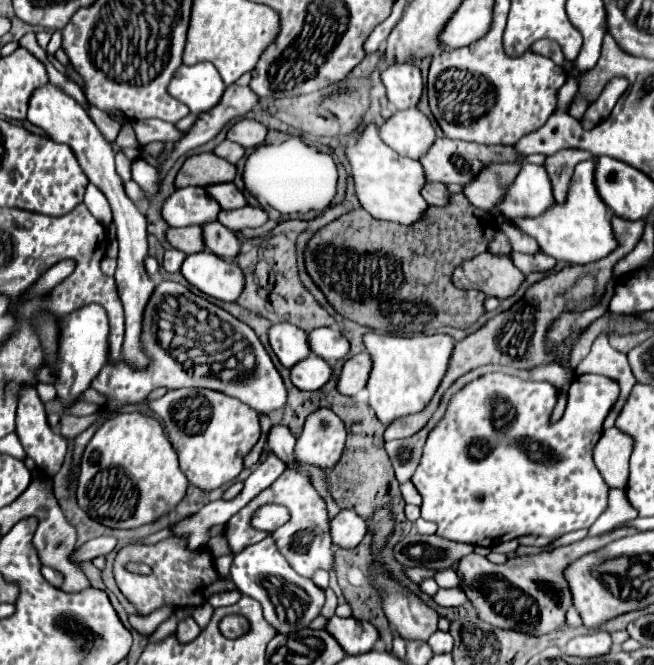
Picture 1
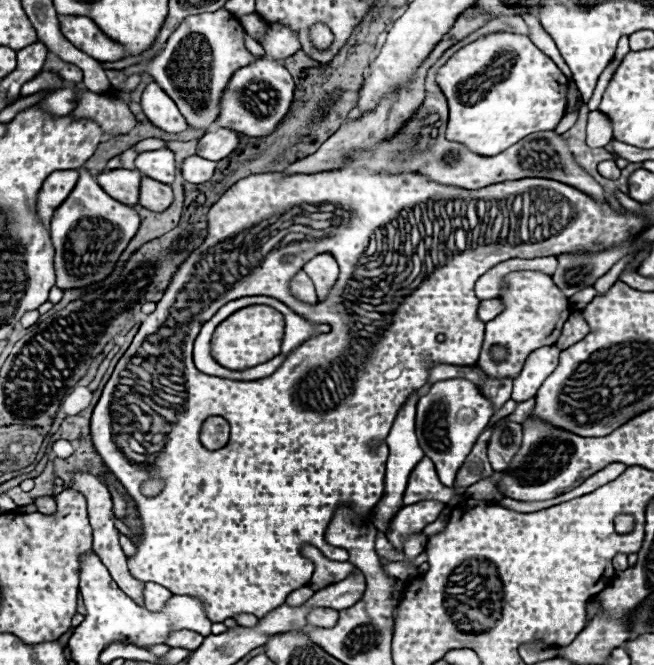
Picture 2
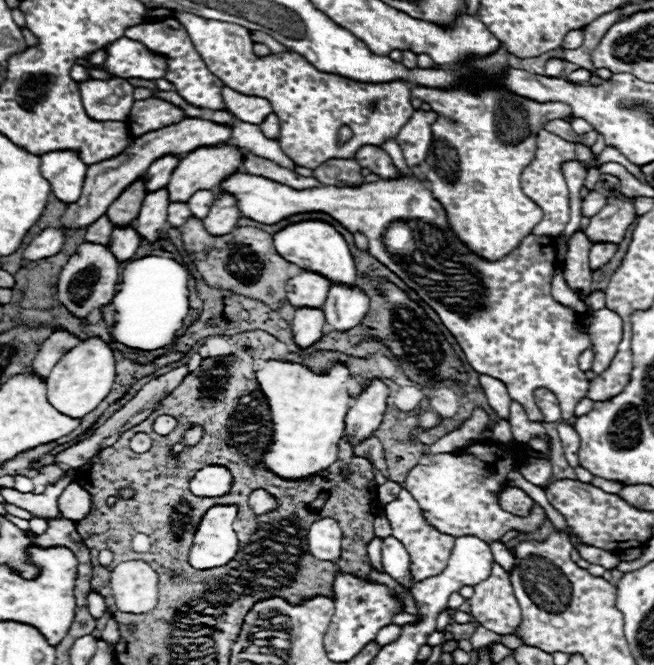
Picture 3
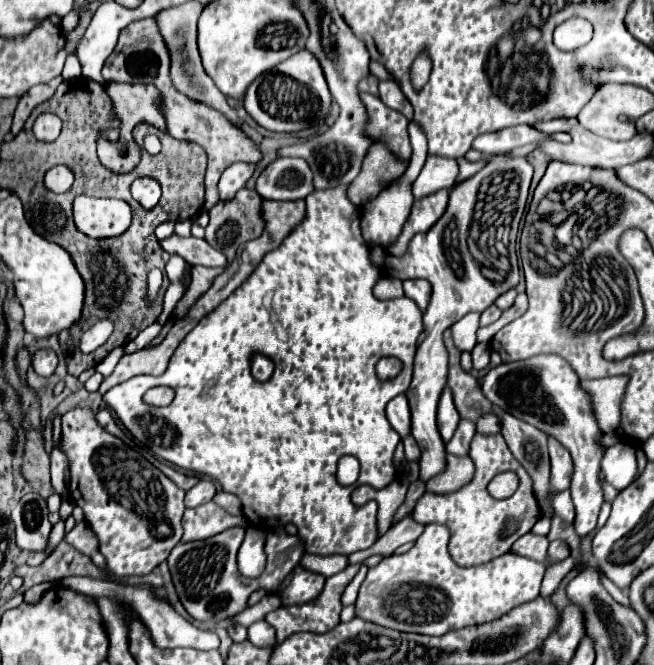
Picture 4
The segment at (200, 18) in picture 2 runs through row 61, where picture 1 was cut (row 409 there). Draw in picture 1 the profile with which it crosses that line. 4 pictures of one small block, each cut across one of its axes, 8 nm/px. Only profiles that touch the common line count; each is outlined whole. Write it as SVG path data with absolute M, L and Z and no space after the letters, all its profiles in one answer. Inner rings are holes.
M168 390L162 398L146 400L146 404L162 418L170 442L178 452L180 470L184 472L188 482L206 492L220 488L222 484L228 484L240 474L244 456L254 448L262 434L258 412L218 390Z

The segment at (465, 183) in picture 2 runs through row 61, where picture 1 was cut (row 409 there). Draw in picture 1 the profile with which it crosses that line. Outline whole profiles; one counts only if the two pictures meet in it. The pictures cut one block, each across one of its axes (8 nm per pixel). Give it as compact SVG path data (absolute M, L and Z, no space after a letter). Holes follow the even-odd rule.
M442 396L442 402L436 410L436 414L430 418L430 422L422 428L422 432L418 432L416 436L412 438L404 438L404 440L392 440L392 442L386 442L386 452L394 464L394 472L396 472L396 478L400 484L404 482L410 482L414 472L416 472L416 466L420 464L420 458L422 458L422 448L424 448L424 442L428 438L428 434L436 428L434 424L438 420L442 420L442 416L446 414L446 408L448 408L448 400L446 396Z

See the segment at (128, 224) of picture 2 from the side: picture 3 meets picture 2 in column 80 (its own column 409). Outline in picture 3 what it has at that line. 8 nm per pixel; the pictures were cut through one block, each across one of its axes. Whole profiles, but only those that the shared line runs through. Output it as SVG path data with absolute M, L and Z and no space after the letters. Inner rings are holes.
M384 142L384 150L402 172L400 178L378 180L360 188L316 186L308 188L306 196L300 196L302 192L296 188L261 176L236 173L218 188L236 194L242 216L262 224L276 224L300 212L326 212L346 230L362 232L370 242L372 256L436 310L478 374L500 378L510 398L520 402L534 422L540 422L542 414L532 392L536 388L548 388L558 398L564 420L570 420L574 406L588 392L588 378L578 368L578 356L584 348L592 346L592 340L586 332L576 330L578 312L556 302L550 294L550 278L558 258L554 238L530 234L500 260L480 258L452 232L444 206L412 176L398 142ZM394 220L410 224L416 242L412 256L390 254L382 244L382 234Z

